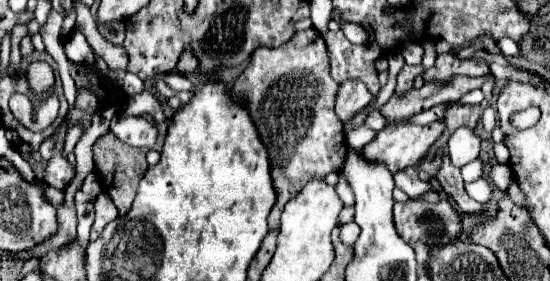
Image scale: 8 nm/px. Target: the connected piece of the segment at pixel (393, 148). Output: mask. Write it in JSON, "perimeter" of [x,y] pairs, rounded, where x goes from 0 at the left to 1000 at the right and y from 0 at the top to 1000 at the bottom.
{"perimeter":[[[802,427],[776,448],[704,448],[656,534],[656,555],[664,555],[671,577],[693,577],[707,598],[711,619],[722,619],[740,591],[755,591],[762,562],[776,548],[784,512],[802,484],[805,456],[809,441]]]}

